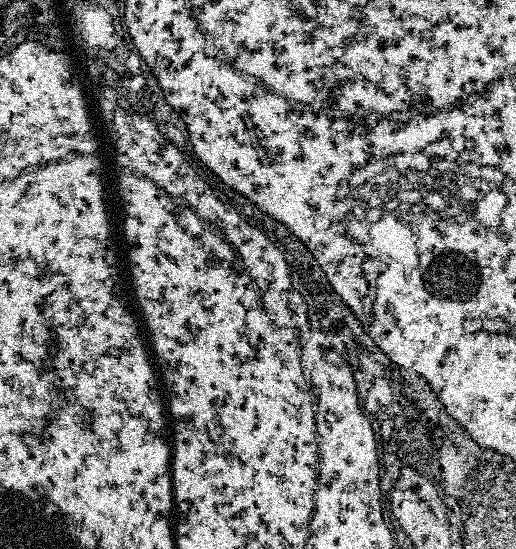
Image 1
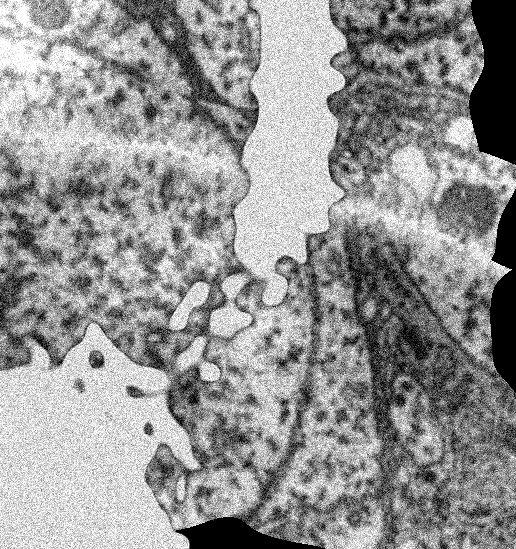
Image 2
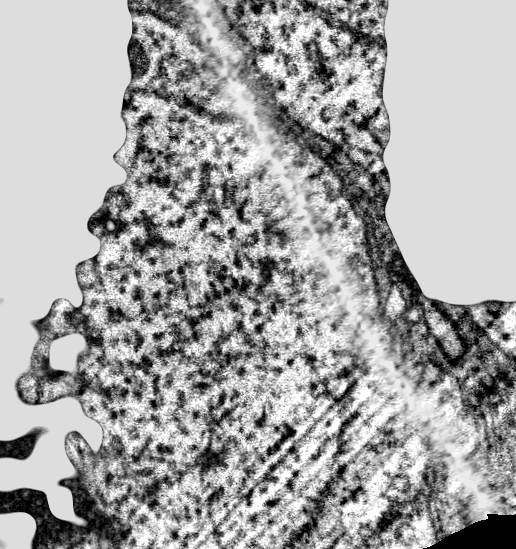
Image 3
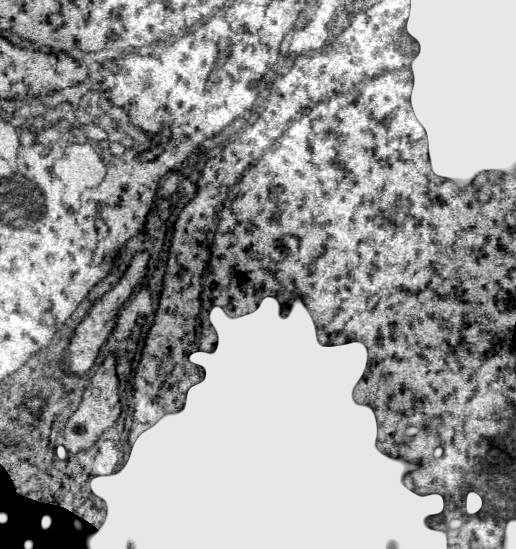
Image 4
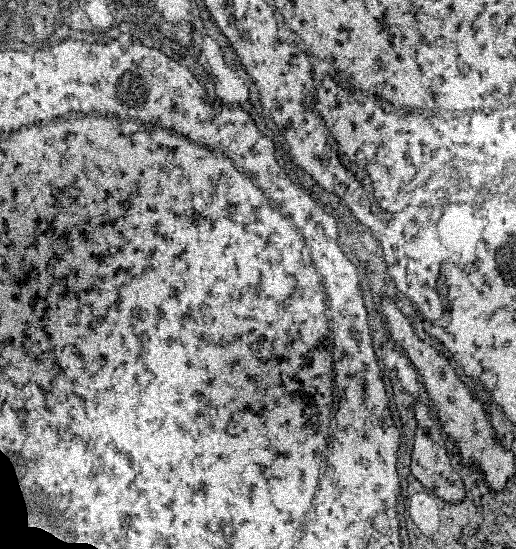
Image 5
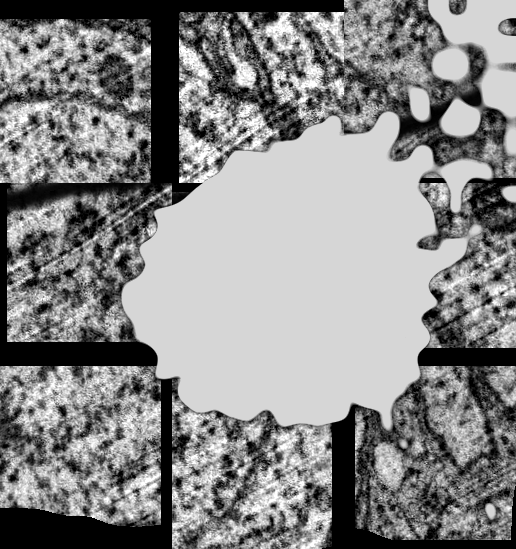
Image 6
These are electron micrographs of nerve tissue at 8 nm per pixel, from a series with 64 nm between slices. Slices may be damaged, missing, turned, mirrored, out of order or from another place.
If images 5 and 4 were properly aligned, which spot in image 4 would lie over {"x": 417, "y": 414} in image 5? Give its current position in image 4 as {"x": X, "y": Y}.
{"x": 117, "y": 358}

